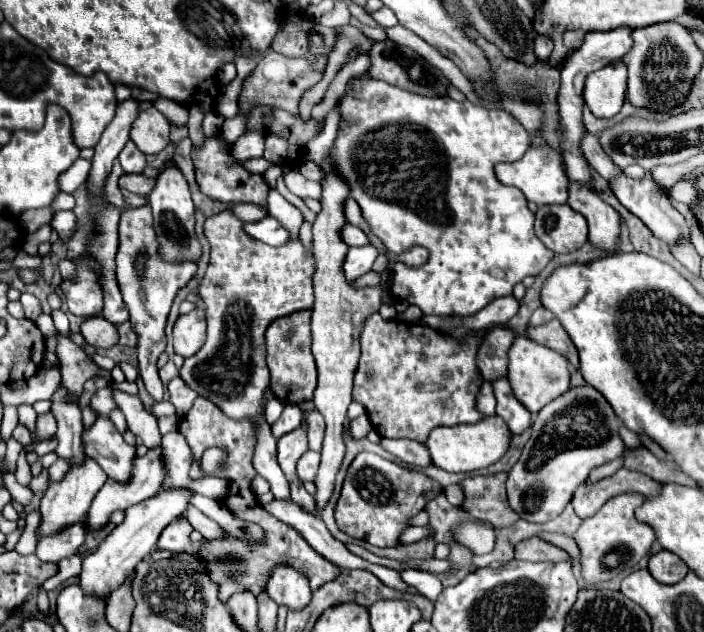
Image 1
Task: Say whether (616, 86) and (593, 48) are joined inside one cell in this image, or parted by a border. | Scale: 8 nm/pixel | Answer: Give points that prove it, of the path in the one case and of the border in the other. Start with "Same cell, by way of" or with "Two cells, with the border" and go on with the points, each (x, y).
Two cells, with the border (585, 104), (583, 98), (583, 88), (586, 77), (593, 70), (601, 69), (602, 67), (608, 65), (608, 63), (611, 63), (614, 59), (622, 58)

